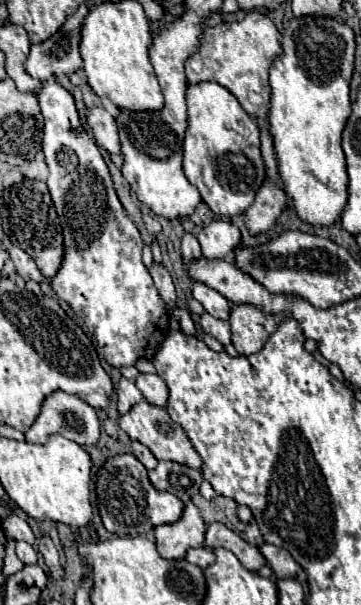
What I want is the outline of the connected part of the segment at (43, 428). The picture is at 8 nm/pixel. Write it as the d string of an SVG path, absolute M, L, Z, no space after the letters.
M62 390L52 392L50 396L46 396L38 418L24 432L24 436L26 436L28 442L44 444L50 434L60 434L60 436L64 436L64 438L68 438L68 440L72 440L72 442L76 442L80 446L94 446L98 442L98 438L100 438L100 422L98 422L96 410L92 406L88 406L84 400L80 400L78 396L66 394Z

